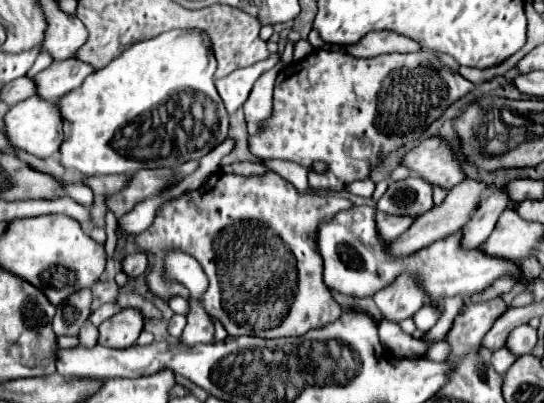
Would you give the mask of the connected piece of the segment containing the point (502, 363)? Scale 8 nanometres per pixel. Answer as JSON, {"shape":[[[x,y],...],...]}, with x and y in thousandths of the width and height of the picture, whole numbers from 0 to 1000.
{"shape":[[[921,861],[921,866],[906,873],[906,906],[910,906],[910,916],[914,916],[917,926],[928,926],[950,891],[954,891],[954,881],[936,876],[932,861]]]}

